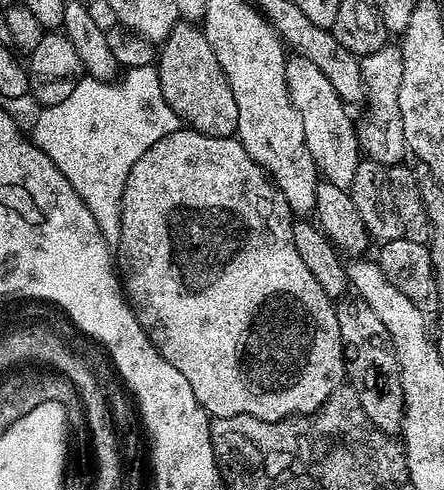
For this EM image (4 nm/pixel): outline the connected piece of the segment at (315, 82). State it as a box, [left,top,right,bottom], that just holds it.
[285,57,361,188]

